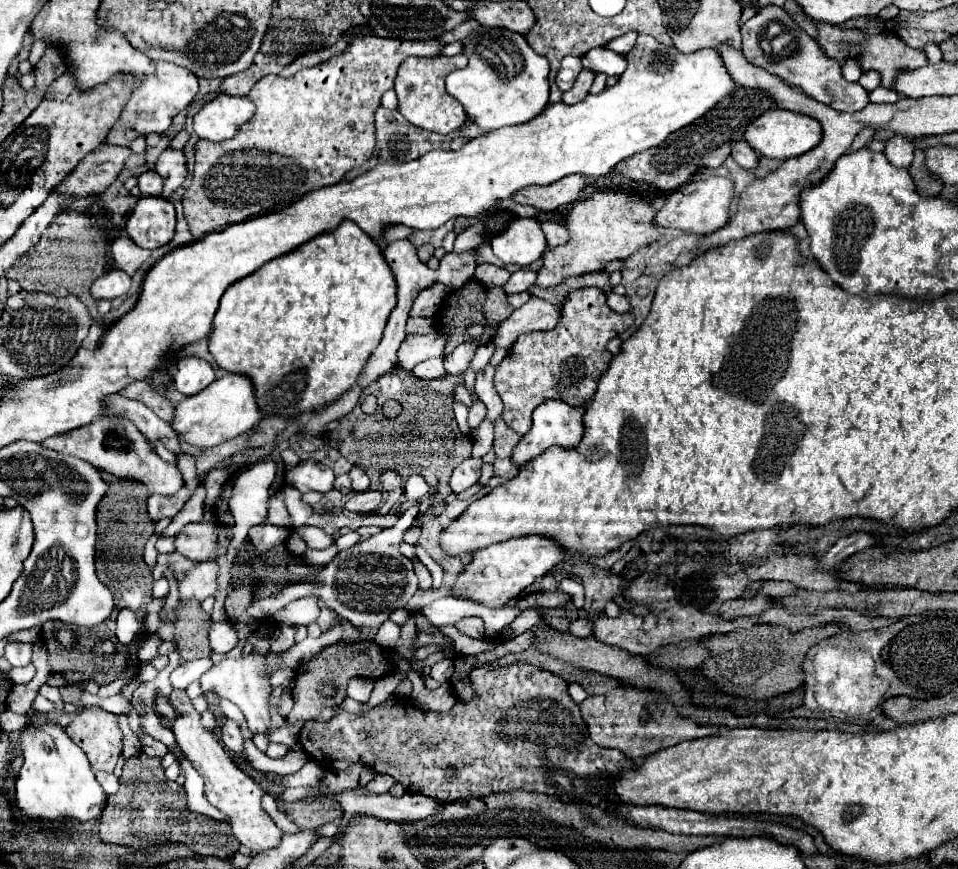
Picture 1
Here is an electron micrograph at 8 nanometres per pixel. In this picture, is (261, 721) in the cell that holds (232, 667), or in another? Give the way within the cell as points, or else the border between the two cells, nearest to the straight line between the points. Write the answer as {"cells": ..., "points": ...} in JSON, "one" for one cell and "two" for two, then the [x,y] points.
{"cells":"one","points":[[236,674]]}

